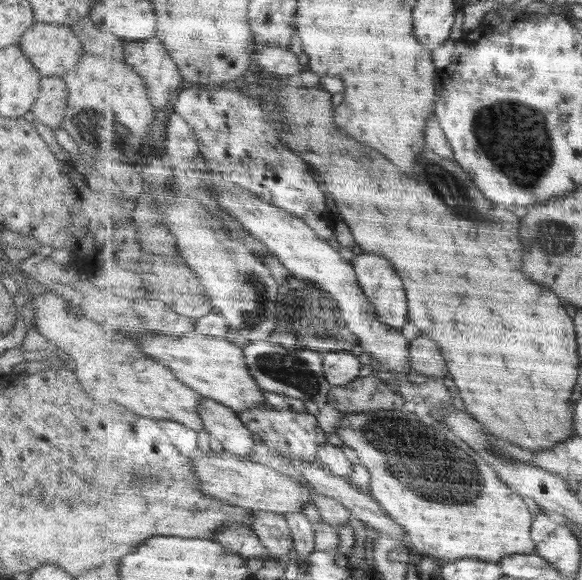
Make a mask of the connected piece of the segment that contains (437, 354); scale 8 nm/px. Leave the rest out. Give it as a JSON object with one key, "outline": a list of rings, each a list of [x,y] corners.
{"outline":[[[423,335],[419,339],[412,341],[411,349],[413,349],[413,369],[417,372],[427,375],[430,379],[443,379],[449,375],[449,367],[447,367],[447,359],[439,347],[437,341],[433,341],[431,337]]]}

